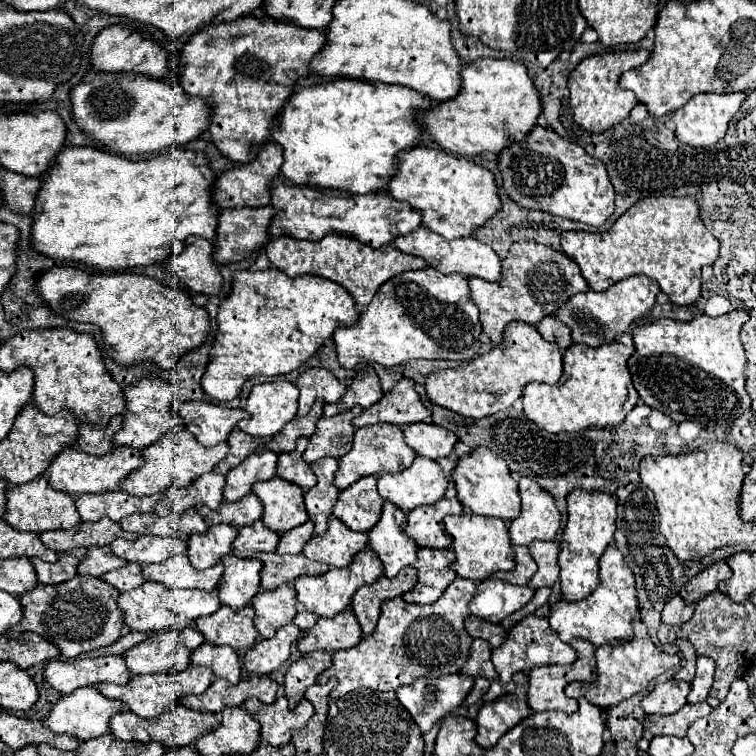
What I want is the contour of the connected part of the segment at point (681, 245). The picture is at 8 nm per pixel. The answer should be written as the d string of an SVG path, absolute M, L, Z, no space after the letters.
M645 197L625 211L609 231L565 231L565 235L561 235L561 249L579 265L593 291L605 291L613 283L631 275L647 275L659 283L661 291L667 293L675 305L693 305L699 299L701 269L705 265L713 265L719 257L719 241L701 223L699 205L691 197Z

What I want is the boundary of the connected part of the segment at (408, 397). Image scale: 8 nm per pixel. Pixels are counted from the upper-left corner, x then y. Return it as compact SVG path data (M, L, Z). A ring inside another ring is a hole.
M401 379L393 391L385 393L379 403L369 409L363 409L359 417L353 419L353 427L365 427L373 423L391 423L391 425L409 425L431 421L431 411L423 405L421 397L415 391L413 379Z

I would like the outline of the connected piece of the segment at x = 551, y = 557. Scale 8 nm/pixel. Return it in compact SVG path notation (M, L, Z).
M537 541L529 545L529 553L537 563L537 571L529 579L527 587L531 589L553 587L553 583L559 579L559 563L557 563L559 545L555 541Z

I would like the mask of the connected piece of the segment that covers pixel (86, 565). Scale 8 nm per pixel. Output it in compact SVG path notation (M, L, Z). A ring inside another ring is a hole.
M89 547L85 557L77 565L77 573L99 577L99 575L119 569L123 565L125 565L125 559L119 559L117 555L113 555L113 551L109 551L109 547Z

